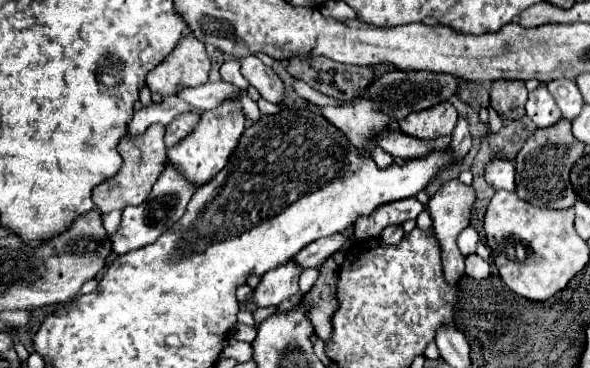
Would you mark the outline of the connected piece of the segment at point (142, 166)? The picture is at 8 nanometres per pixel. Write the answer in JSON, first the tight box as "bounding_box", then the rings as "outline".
{"bounding_box":[92,124,166,214],"outline":[[[152,124],[144,134],[140,136],[124,136],[118,144],[118,152],[124,160],[122,168],[118,170],[118,174],[102,184],[98,184],[92,190],[92,202],[96,204],[96,208],[106,214],[112,210],[124,210],[126,206],[136,206],[142,204],[154,182],[158,180],[164,162],[166,162],[166,146],[164,146],[164,126],[162,124]]]}

